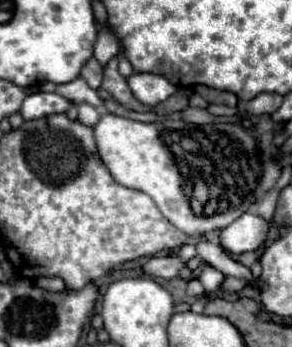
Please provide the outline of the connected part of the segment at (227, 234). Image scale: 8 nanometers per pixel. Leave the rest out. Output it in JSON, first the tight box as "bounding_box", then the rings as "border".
{"bounding_box":[221,212,269,254],"border":[[[245,212],[221,232],[221,246],[231,254],[257,250],[269,234],[269,222],[259,214]]]}

